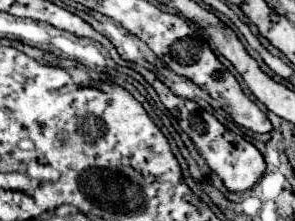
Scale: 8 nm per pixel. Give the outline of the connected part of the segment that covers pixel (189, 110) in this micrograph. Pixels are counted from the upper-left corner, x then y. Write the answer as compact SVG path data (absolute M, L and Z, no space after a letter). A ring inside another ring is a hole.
M132 65L132 69L136 69L138 73L142 73L144 79L154 87L154 91L158 93L160 101L164 103L164 107L178 119L182 131L194 141L194 145L200 149L200 155L204 157L204 161L208 163L208 167L222 179L224 187L230 193L248 191L264 175L264 169L266 169L264 157L260 155L260 151L252 143L248 143L242 137L238 137L236 133L228 131L214 115L210 115L208 111L204 111L198 103L188 101L188 99L182 99L182 97L176 97L162 81L158 81L154 77L154 73L150 73L146 69L140 69L138 65Z

